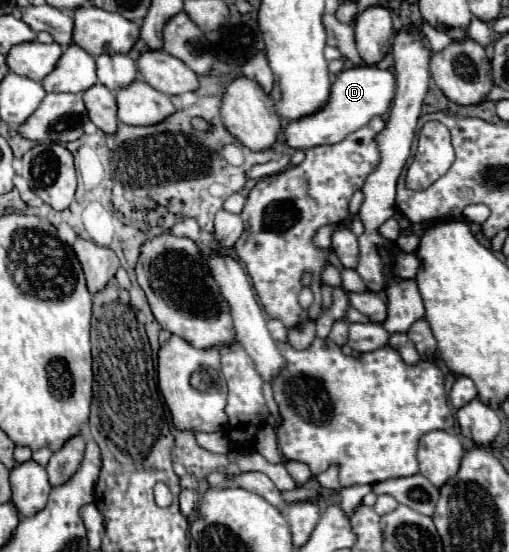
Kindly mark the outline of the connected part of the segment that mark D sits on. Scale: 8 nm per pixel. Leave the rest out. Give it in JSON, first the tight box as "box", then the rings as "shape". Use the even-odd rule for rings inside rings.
{"box":[283,66,395,150],"shape":[[[357,66],[337,74],[331,84],[331,94],[327,104],[319,108],[319,112],[311,116],[301,116],[299,120],[291,120],[283,134],[285,142],[293,150],[309,150],[323,144],[337,144],[345,140],[351,132],[365,126],[373,116],[381,116],[389,110],[391,100],[395,96],[395,76],[389,70],[379,70],[375,66]]]}

